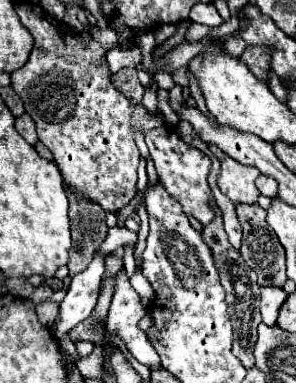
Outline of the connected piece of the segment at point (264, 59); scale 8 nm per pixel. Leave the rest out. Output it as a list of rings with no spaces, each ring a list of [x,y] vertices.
[[[248,46],[240,60],[250,68],[250,72],[260,80],[266,82],[266,76],[270,72],[268,60],[270,60],[270,48],[268,46]]]

